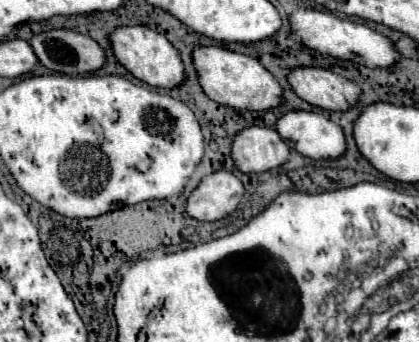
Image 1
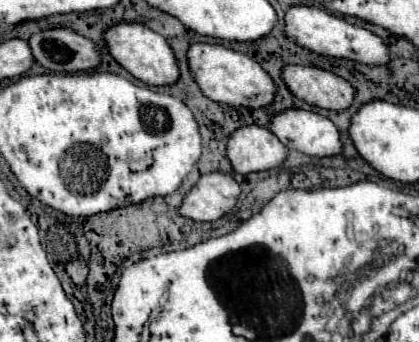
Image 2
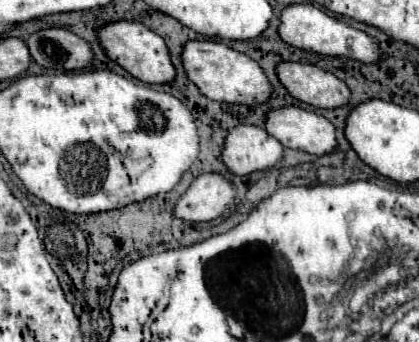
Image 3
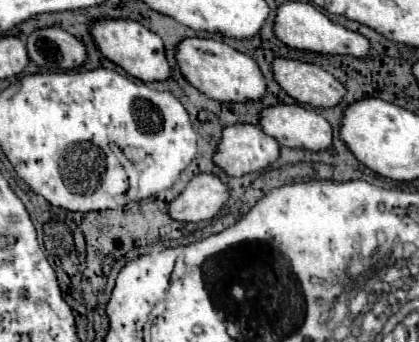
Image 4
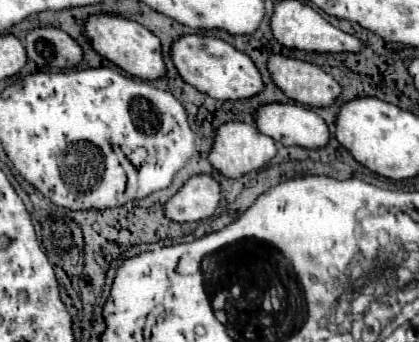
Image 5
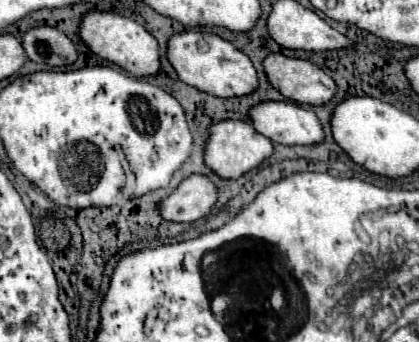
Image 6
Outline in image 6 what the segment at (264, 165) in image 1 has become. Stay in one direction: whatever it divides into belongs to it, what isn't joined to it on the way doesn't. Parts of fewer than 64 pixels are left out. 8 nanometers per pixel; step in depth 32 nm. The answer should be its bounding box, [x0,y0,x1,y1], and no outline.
[204,120,272,180]

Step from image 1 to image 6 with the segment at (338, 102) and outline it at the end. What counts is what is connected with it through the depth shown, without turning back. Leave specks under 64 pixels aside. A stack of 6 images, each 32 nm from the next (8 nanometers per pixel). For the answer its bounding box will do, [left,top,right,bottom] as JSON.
[262,54,336,106]

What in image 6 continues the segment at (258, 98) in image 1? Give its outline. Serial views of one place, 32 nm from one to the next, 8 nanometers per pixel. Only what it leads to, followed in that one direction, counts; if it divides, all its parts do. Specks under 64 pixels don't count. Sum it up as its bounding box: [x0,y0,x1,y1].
[166,30,258,98]

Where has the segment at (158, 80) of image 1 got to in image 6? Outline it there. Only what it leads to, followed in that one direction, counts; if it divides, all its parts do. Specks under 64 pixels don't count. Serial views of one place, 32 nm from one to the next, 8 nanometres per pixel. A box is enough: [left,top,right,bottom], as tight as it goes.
[78,10,160,76]

